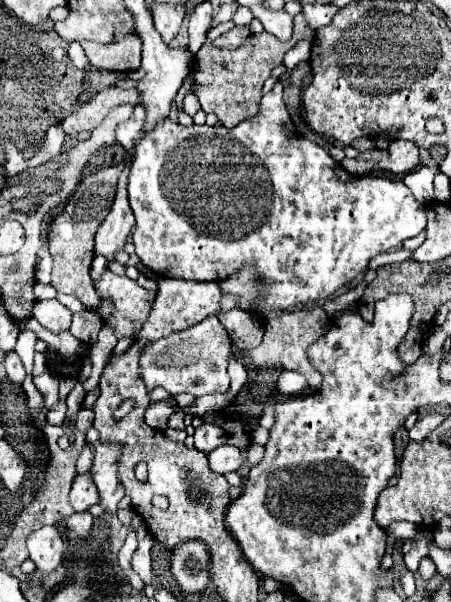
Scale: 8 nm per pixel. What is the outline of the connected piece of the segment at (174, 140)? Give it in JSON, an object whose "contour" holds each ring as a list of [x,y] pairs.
{"contour":[[[276,81],[272,91],[262,97],[262,107],[258,117],[252,117],[248,121],[242,121],[234,129],[228,129],[224,125],[190,125],[184,127],[180,123],[172,123],[170,117],[166,121],[158,121],[154,129],[144,129],[144,119],[146,119],[146,109],[140,105],[134,107],[132,117],[126,123],[118,125],[118,143],[132,151],[132,165],[128,173],[128,201],[132,207],[132,213],[136,217],[136,227],[132,233],[132,241],[136,247],[136,255],[140,261],[152,269],[152,273],[158,273],[162,277],[172,277],[172,279],[192,279],[192,281],[222,281],[230,277],[234,271],[238,271],[244,265],[254,265],[262,273],[262,281],[258,289],[266,295],[260,301],[260,307],[256,313],[264,315],[270,313],[272,309],[286,309],[292,305],[306,305],[306,303],[316,303],[326,297],[330,297],[334,291],[338,291],[342,285],[350,283],[354,277],[364,273],[368,269],[368,263],[390,249],[396,249],[402,245],[402,241],[418,235],[426,227],[426,207],[414,199],[410,189],[402,181],[394,181],[388,177],[378,177],[378,175],[350,175],[344,171],[322,147],[316,143],[294,135],[290,129],[290,115],[286,111],[284,99],[282,99],[282,83]]]}

